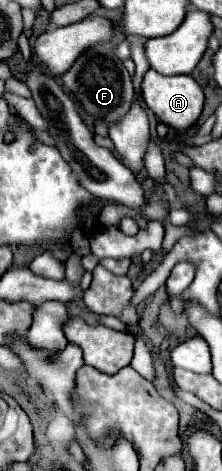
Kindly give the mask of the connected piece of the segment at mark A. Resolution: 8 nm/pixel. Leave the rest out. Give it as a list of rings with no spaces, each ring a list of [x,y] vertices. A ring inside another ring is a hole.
[[[148,70],[144,74],[142,98],[144,98],[146,106],[154,112],[154,116],[162,124],[174,128],[176,132],[184,132],[190,126],[194,126],[196,120],[200,118],[202,106],[204,106],[202,88],[198,86],[198,82],[192,76],[186,76],[186,74],[182,74],[182,76],[162,76],[162,74],[156,74],[156,70]]]

